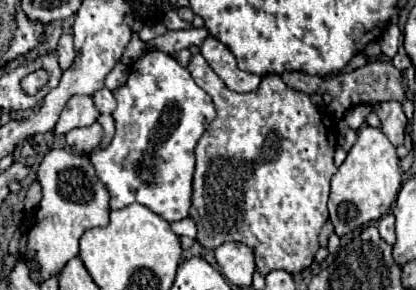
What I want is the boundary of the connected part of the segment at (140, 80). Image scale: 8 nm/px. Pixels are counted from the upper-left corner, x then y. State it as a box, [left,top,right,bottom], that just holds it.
[89,50,215,222]

